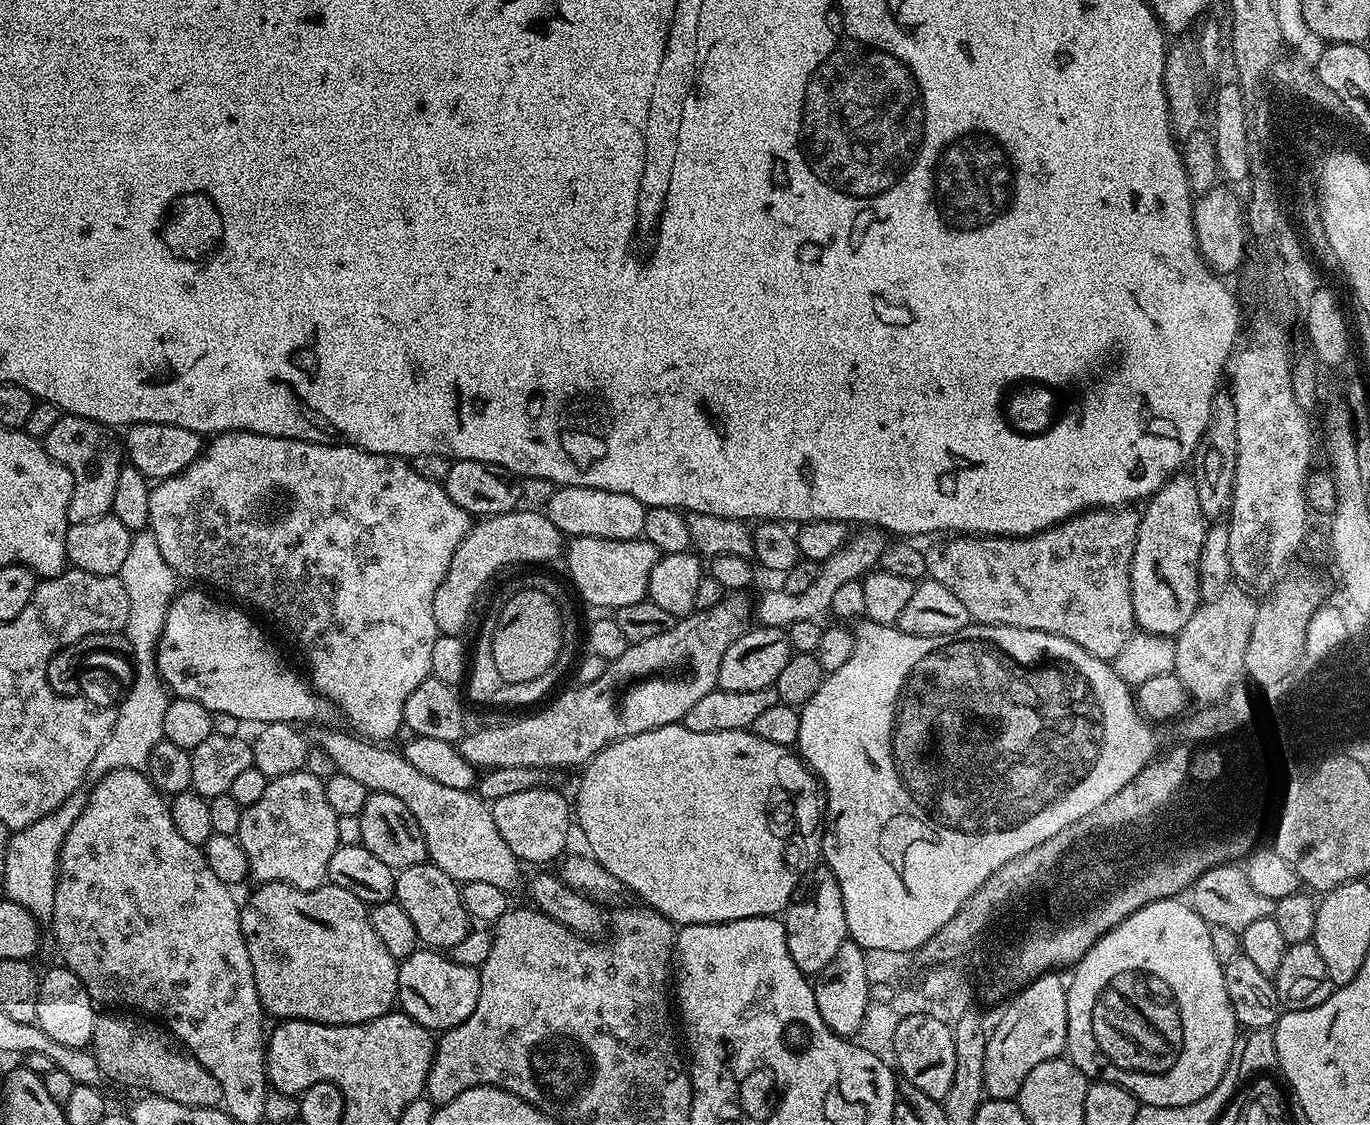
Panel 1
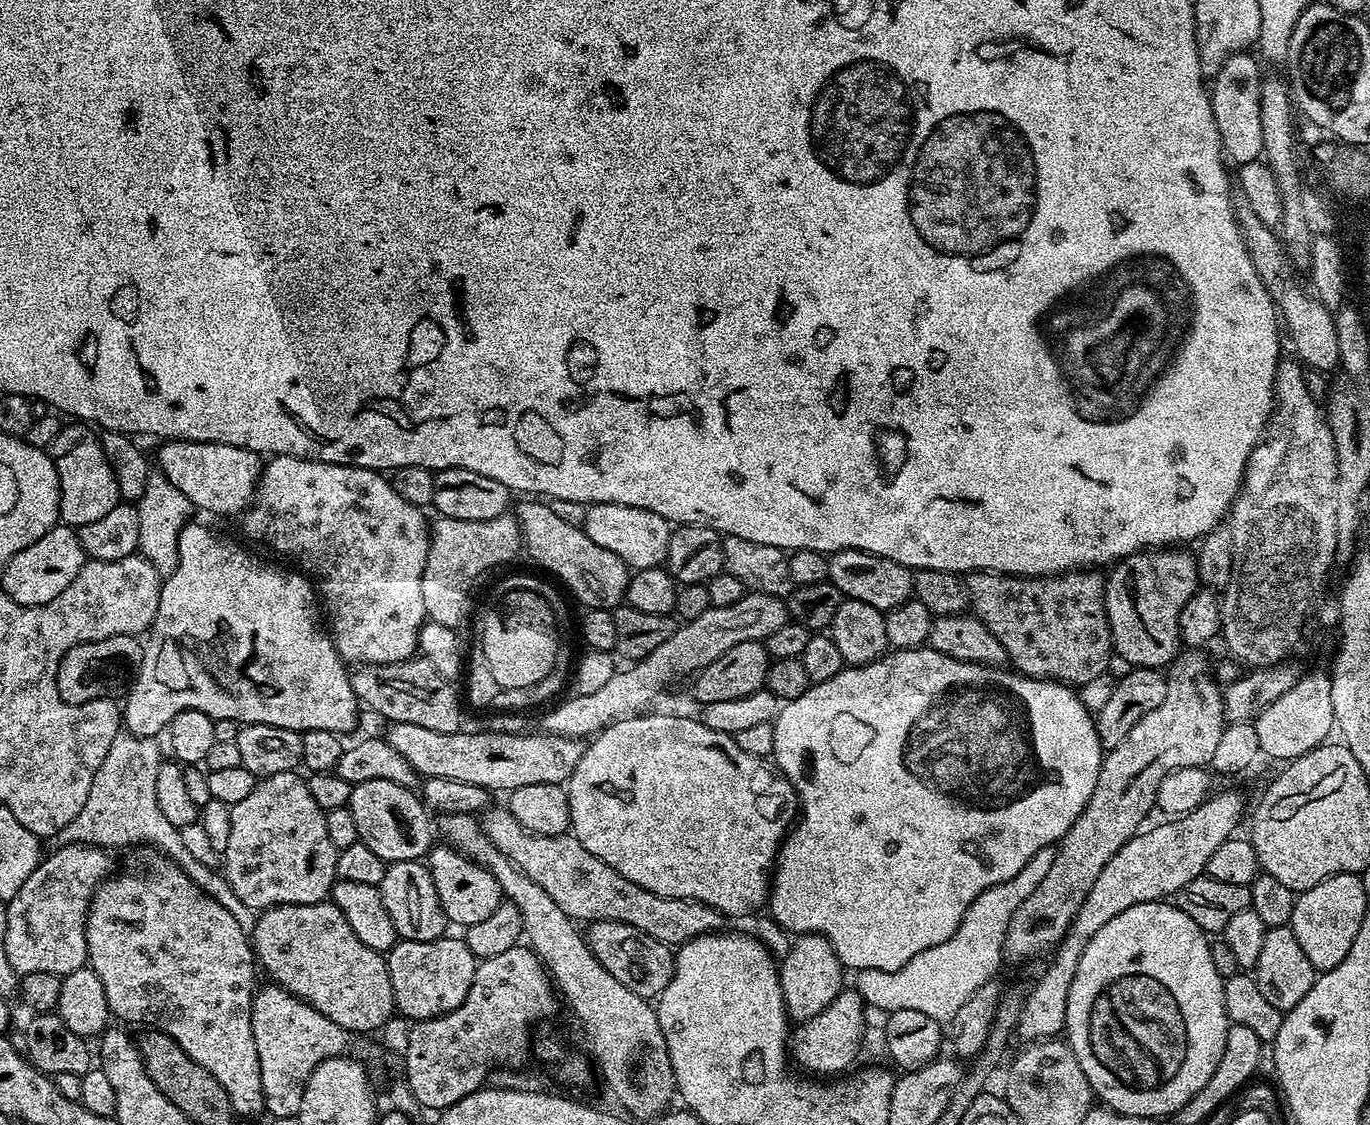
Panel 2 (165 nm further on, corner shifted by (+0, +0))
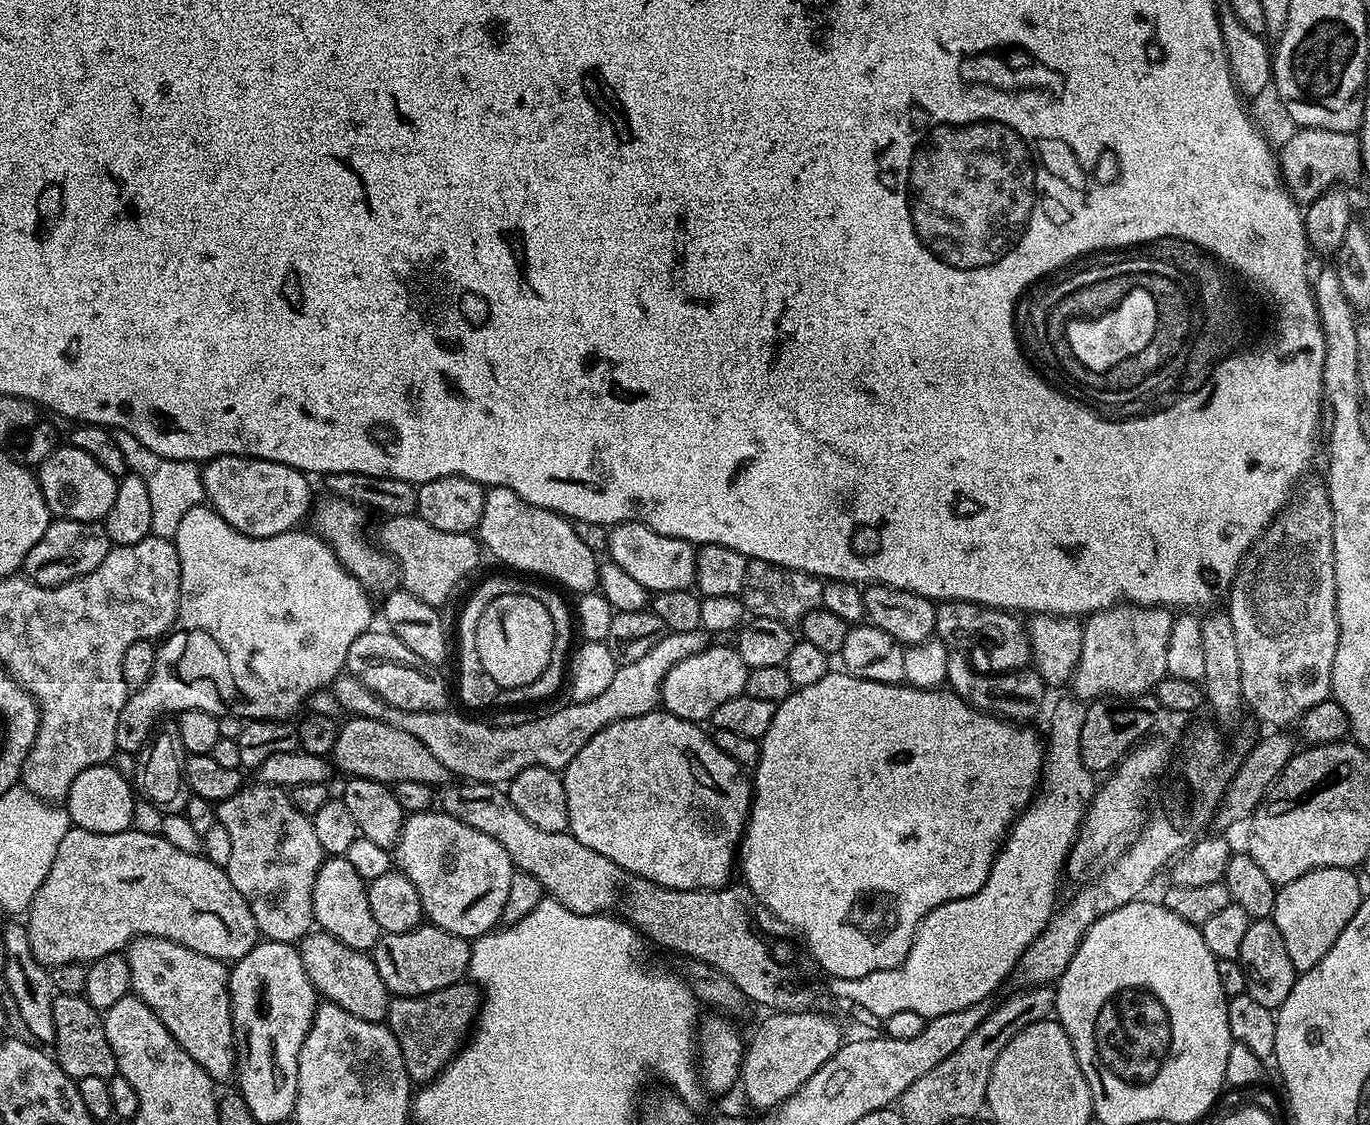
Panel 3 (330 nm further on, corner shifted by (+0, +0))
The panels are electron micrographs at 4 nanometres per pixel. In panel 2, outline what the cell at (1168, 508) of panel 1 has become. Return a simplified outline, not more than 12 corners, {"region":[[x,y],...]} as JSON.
{"region":[[1191,551],[1126,556],[1107,573],[1115,655],[1163,669],[1198,591]]}

